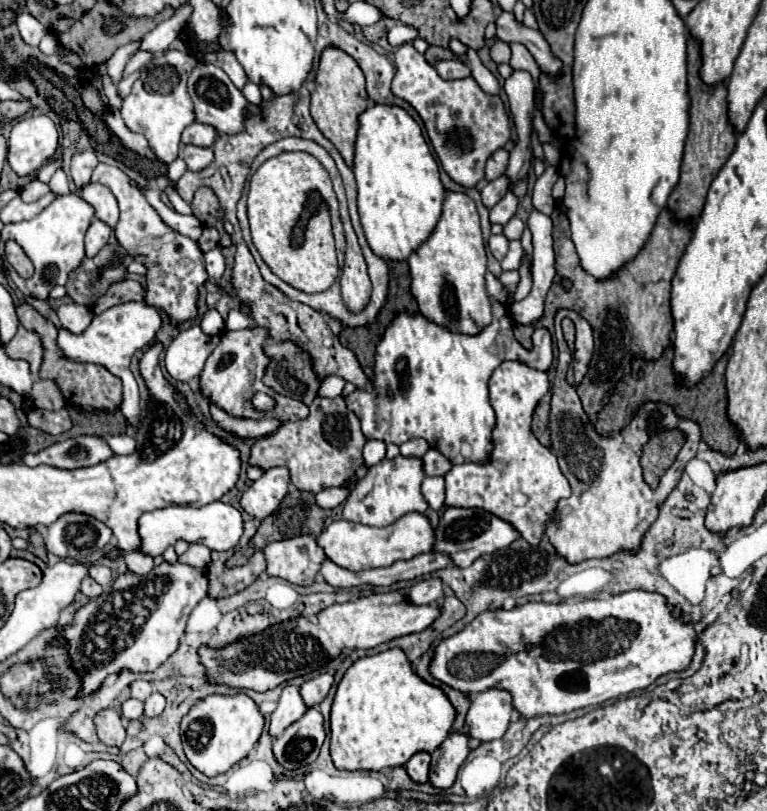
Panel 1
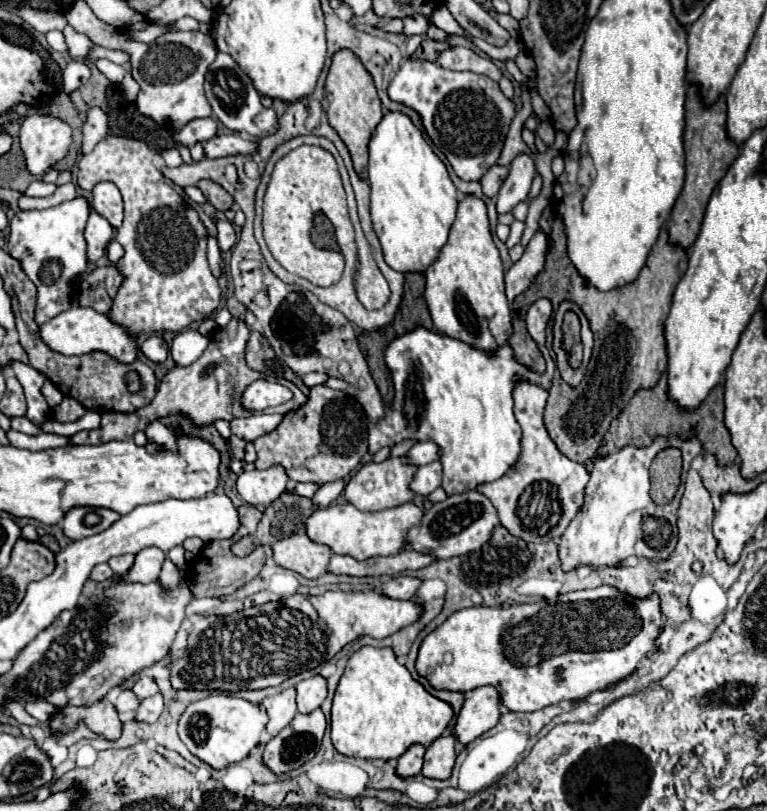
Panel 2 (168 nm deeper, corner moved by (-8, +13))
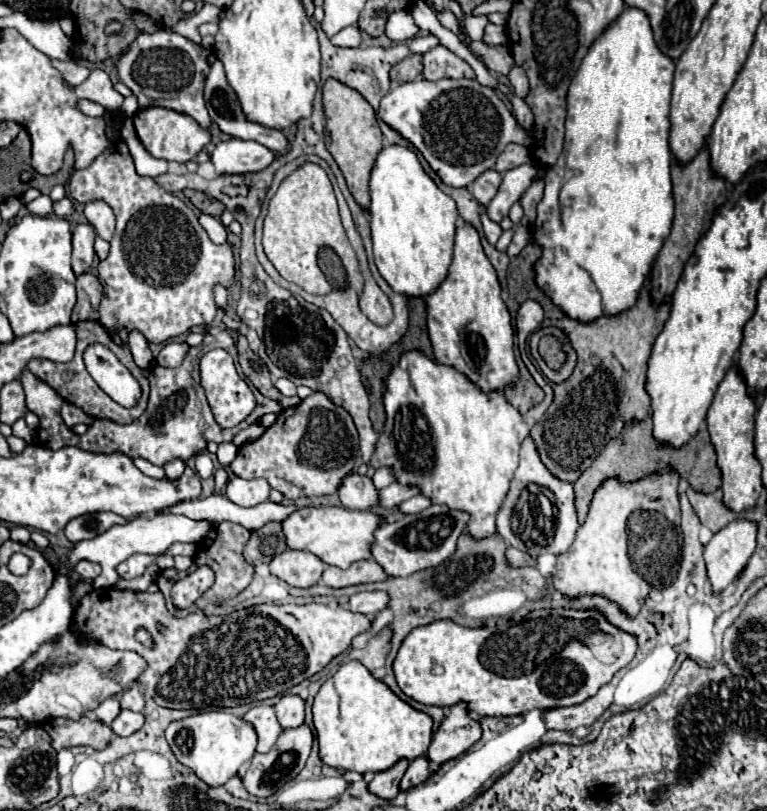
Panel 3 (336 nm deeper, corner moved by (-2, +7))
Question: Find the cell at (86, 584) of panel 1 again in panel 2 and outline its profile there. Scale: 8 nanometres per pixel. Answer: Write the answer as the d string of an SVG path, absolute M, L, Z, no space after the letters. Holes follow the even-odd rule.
M96 564L96 566L92 568L92 574L90 574L90 578L92 578L92 580L96 580L96 582L110 580L112 576L114 576L114 572L110 570L110 566L108 566L108 564Z

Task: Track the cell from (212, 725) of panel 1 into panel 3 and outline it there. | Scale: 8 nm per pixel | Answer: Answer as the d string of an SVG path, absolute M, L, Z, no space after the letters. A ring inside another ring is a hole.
M206 710L182 720L172 722L166 728L166 740L174 756L188 768L196 772L208 786L222 786L228 778L236 776L238 770L256 752L256 730L250 722L240 716L226 714L222 710Z

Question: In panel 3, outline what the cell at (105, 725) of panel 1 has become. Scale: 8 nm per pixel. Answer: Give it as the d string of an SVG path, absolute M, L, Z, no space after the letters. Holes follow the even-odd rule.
M88 716L78 722L68 718L52 718L42 724L42 728L52 738L52 748L62 750L70 746L92 746L96 750L104 750L112 740L112 728L104 722L92 720Z

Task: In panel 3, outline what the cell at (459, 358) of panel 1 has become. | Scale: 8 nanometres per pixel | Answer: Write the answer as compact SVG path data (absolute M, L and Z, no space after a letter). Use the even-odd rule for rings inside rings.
M526 300L516 316L516 336L522 360L546 394L544 402L532 406L526 414L520 414L500 390L494 390L494 394L482 394L466 374L454 370L454 366L424 356L420 350L404 352L386 380L384 406L388 420L378 436L370 466L394 466L392 472L398 482L418 484L420 492L434 504L466 510L470 514L466 530L474 538L484 538L496 532L494 518L518 468L520 442L552 402L552 388L542 372L530 362L526 344L528 336L540 328L542 318L544 310L534 300Z

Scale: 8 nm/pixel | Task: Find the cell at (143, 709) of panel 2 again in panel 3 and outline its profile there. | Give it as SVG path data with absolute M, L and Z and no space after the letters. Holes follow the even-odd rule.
M122 710L120 716L112 722L112 730L118 736L130 736L134 732L138 732L144 726L146 718L144 712L132 712L132 710Z

